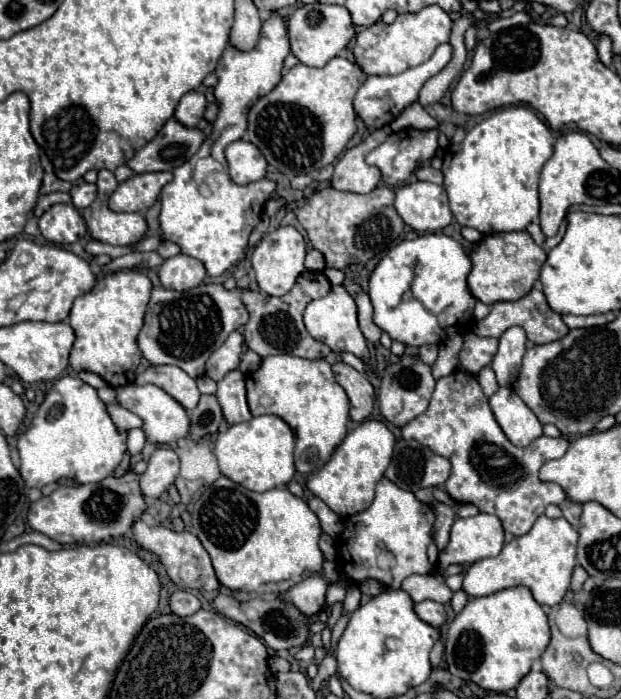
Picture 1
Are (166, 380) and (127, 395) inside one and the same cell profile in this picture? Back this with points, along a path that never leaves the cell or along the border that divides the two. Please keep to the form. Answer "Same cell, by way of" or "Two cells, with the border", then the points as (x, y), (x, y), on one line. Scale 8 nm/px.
Two cells, with the border (135, 383), (137, 386), (145, 386), (145, 384), (158, 386), (161, 390), (167, 392), (169, 396), (175, 398), (188, 411)

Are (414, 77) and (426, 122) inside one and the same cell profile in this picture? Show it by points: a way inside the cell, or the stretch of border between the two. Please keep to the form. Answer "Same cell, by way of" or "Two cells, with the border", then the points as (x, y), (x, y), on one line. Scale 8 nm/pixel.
Two cells, with the border (389, 125), (407, 106), (418, 101)

